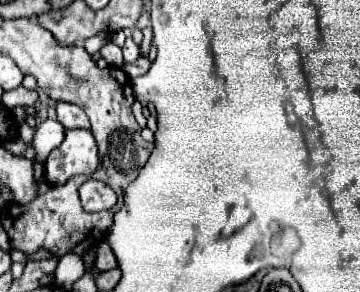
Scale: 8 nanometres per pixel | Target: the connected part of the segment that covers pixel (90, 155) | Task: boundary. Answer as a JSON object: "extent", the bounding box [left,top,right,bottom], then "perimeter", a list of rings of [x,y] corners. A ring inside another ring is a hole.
{"extent":[45,129,97,185],"perimeter":[[[87,129],[65,131],[65,141],[45,159],[47,179],[53,185],[63,185],[73,175],[91,175],[97,165],[97,143]]]}

